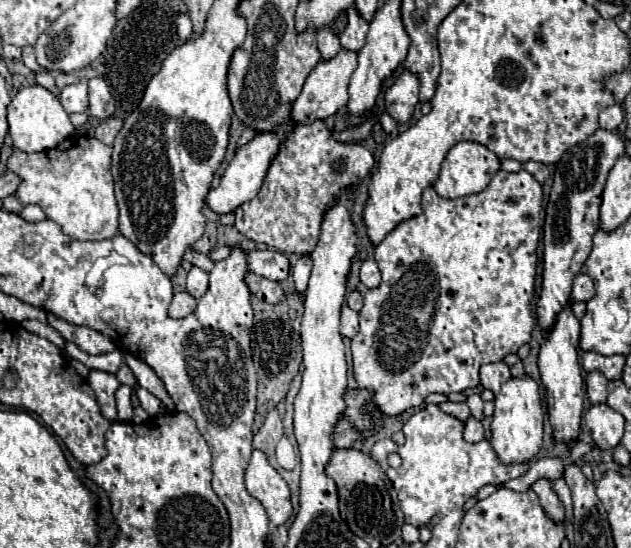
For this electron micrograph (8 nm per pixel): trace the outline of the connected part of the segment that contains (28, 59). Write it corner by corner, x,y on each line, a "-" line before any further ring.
26,46
24,50
22,50
22,62
32,70
32,72
42,72
44,68
36,62
36,58
34,58
34,48
32,46

